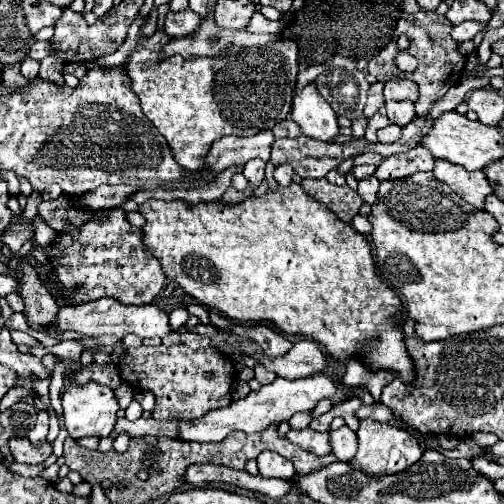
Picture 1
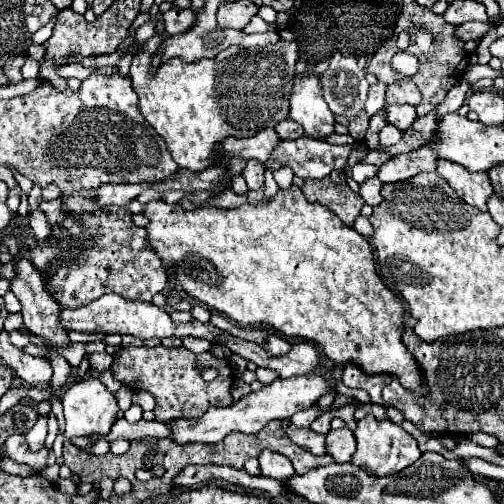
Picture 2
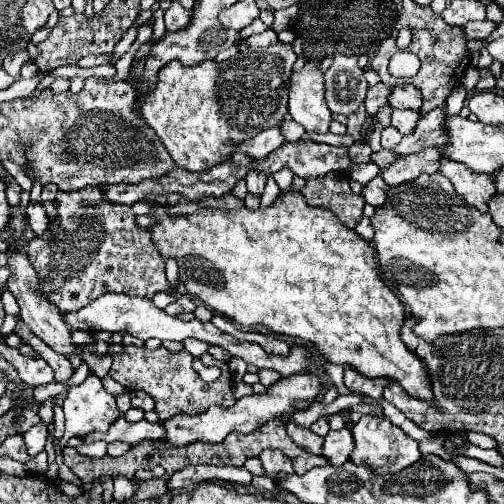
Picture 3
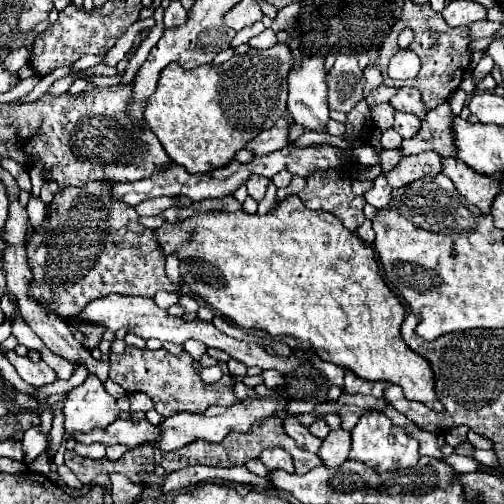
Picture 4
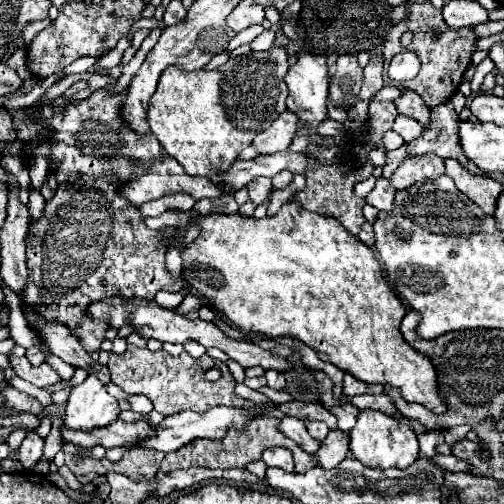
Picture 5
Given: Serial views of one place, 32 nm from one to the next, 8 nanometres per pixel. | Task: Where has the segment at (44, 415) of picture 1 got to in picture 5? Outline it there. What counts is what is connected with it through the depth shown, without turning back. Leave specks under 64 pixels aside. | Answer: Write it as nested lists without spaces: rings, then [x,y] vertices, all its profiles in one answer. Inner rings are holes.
[[[28,432],[26,440],[24,440],[22,446],[20,446],[20,458],[18,458],[20,466],[22,466],[24,470],[32,470],[34,464],[36,464],[36,462],[40,460],[40,456],[42,456],[42,448],[44,448],[44,440],[42,440],[36,432]]]

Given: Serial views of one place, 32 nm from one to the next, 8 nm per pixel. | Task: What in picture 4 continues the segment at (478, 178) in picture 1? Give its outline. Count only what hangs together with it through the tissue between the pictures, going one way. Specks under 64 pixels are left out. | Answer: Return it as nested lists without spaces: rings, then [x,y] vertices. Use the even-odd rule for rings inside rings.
[[[444,158],[442,164],[444,164],[444,174],[454,182],[456,190],[464,194],[472,204],[482,208],[484,214],[488,214],[492,208],[492,200],[500,192],[500,182],[492,176],[470,170],[464,162],[456,158]]]

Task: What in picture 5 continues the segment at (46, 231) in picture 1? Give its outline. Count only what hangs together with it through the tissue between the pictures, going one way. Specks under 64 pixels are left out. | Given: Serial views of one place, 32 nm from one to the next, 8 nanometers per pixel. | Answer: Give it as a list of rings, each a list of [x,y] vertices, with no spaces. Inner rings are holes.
[[[30,184],[30,188],[28,188],[28,192],[30,192],[28,210],[30,210],[30,218],[32,218],[32,222],[34,222],[34,220],[38,220],[38,218],[40,218],[40,214],[42,214],[42,210],[44,210],[44,204],[46,204],[46,200],[42,198],[40,190],[36,190],[32,184]]]

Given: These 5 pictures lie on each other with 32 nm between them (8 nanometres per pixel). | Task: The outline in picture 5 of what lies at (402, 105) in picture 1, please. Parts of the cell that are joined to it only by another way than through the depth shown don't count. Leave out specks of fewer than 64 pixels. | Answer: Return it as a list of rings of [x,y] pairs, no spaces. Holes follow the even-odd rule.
[[[398,116],[396,118],[396,122],[394,122],[394,132],[398,132],[406,142],[412,142],[412,140],[416,140],[416,138],[420,138],[422,136],[422,132],[424,132],[424,128],[420,128],[420,124],[416,124],[416,120],[412,120],[410,116]]]

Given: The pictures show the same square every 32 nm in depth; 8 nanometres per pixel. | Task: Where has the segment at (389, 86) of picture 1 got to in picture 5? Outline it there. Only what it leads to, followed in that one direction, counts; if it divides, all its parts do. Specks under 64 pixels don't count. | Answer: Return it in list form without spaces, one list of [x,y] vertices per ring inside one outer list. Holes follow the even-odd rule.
[[[406,90],[400,98],[394,100],[394,104],[400,114],[418,120],[424,128],[430,126],[430,108],[424,104],[424,100],[420,100],[420,96],[416,92]]]

